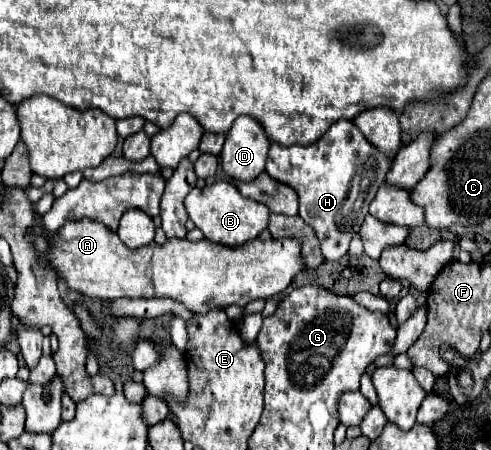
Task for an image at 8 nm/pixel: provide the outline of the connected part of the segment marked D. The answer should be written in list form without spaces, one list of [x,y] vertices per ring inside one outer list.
[[[239,116],[221,150],[221,168],[233,182],[253,182],[265,168],[269,140],[249,116]]]

